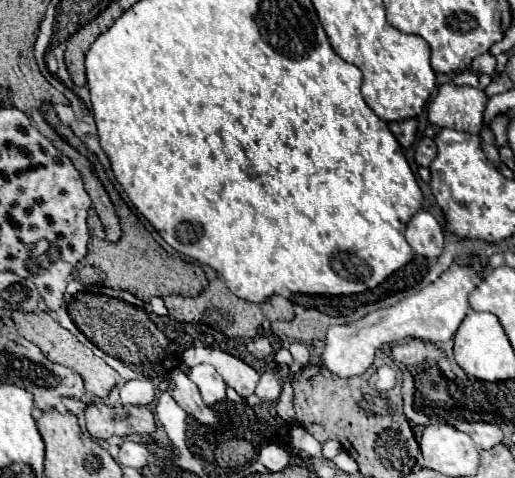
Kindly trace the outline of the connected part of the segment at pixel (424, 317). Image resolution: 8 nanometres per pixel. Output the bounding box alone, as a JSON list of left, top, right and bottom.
[320,260,482,378]

